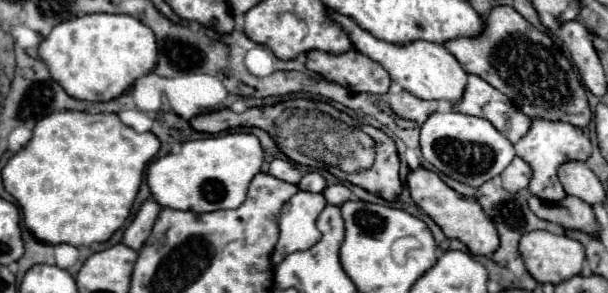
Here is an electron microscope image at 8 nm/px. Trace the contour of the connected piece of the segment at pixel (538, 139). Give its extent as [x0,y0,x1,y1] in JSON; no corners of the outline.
[514,119,592,203]

